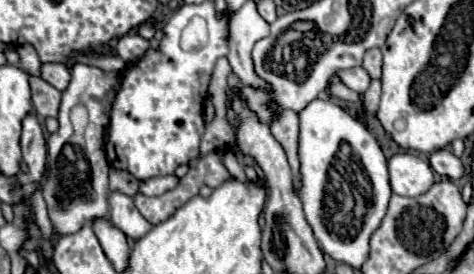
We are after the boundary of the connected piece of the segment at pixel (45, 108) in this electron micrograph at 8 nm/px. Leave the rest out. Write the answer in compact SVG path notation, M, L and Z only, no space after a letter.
M30 75L30 91L32 91L32 103L34 111L42 117L56 117L60 107L62 93L54 89L50 83L46 83L40 77Z

